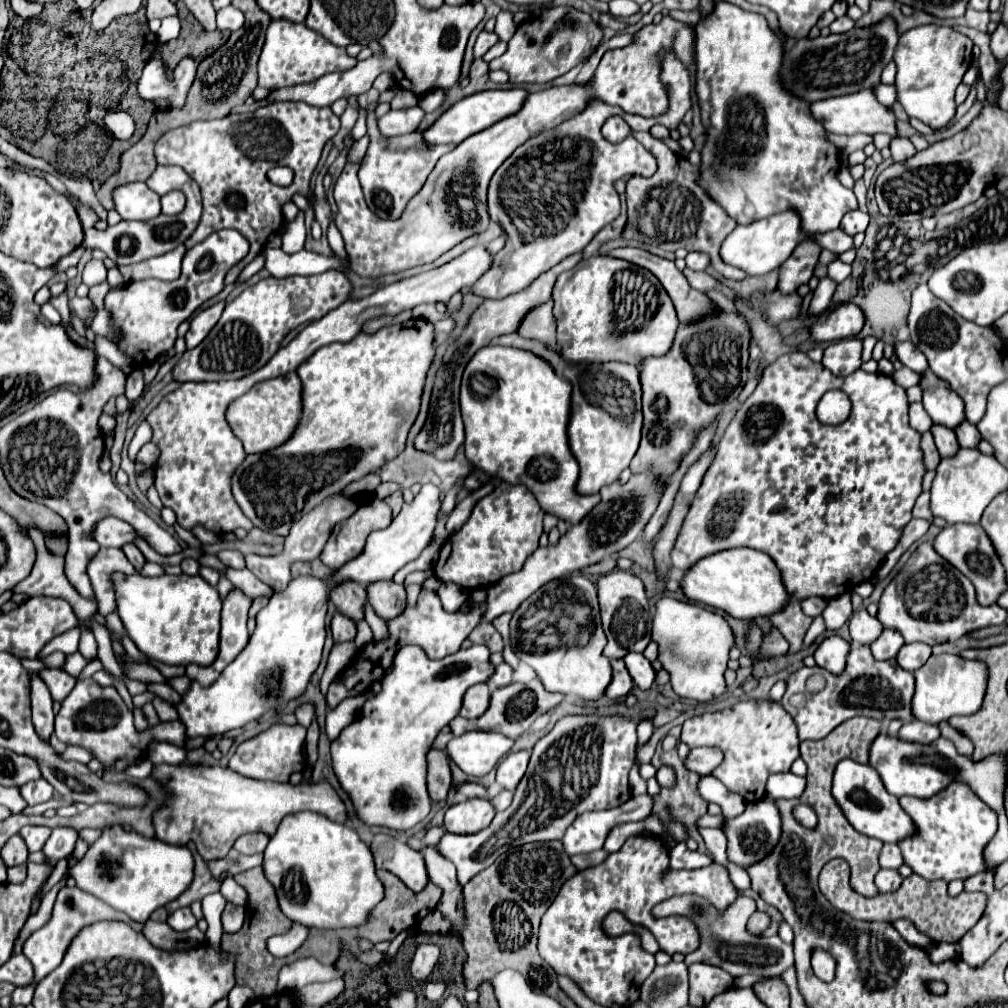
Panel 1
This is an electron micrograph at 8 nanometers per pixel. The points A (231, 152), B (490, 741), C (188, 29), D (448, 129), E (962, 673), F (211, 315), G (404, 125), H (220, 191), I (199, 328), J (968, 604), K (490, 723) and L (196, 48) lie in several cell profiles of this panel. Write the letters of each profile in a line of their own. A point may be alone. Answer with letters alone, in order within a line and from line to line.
A H
B
C L
D
E
F I
G
J
K

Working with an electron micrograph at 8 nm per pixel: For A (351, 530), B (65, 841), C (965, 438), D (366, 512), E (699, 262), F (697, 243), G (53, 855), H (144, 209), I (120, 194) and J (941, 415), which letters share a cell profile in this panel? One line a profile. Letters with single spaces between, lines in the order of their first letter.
A D
B G
C
E
F
H I
J

